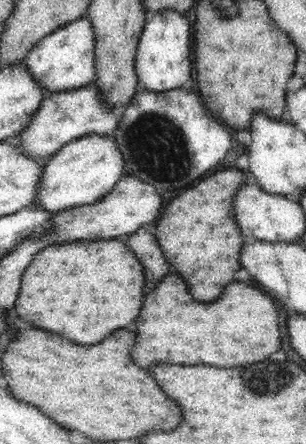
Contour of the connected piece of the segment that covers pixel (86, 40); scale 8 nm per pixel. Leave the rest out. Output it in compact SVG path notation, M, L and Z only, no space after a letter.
M79 18L57 28L45 36L28 52L24 62L28 65L29 74L47 95L62 91L74 91L94 83L96 63L93 62L93 30L90 19Z

